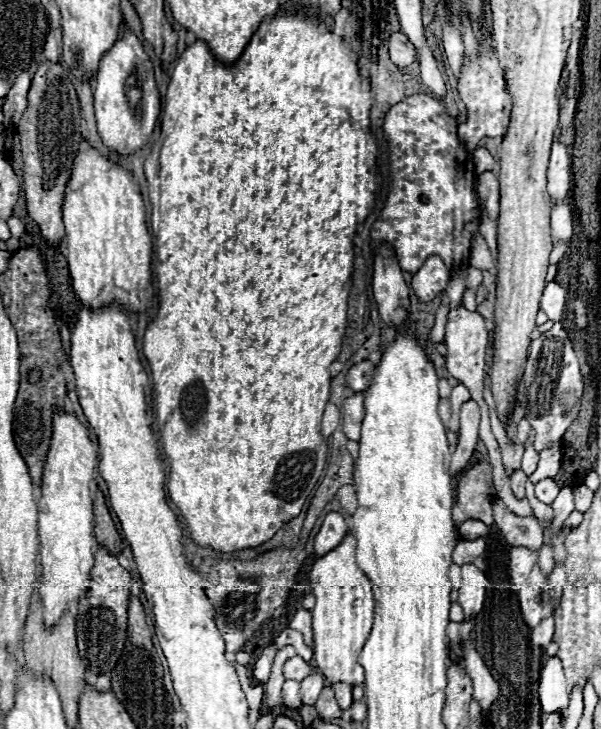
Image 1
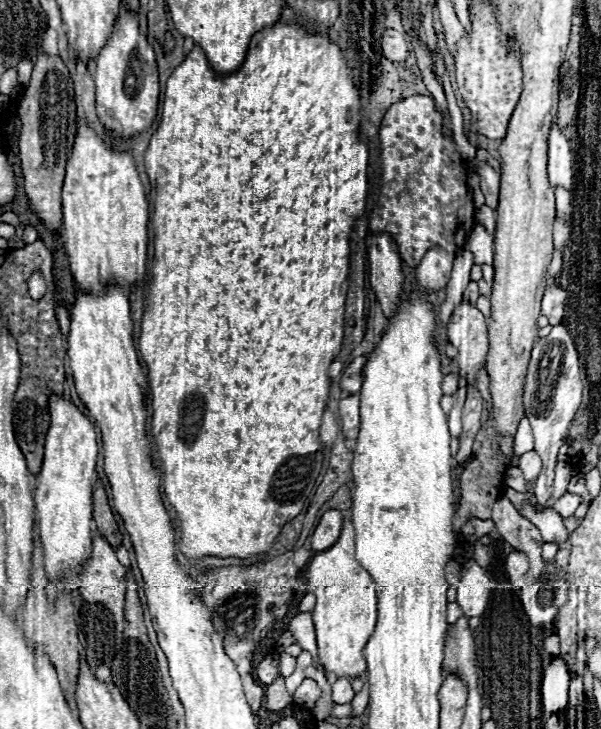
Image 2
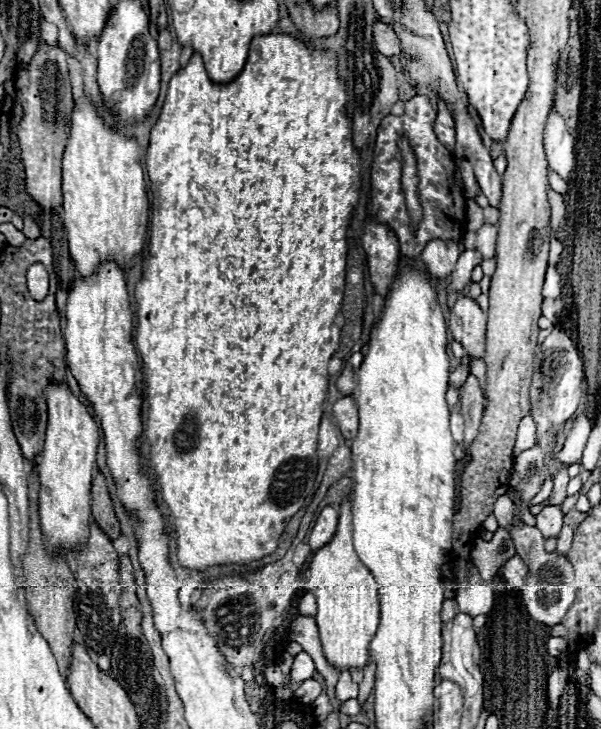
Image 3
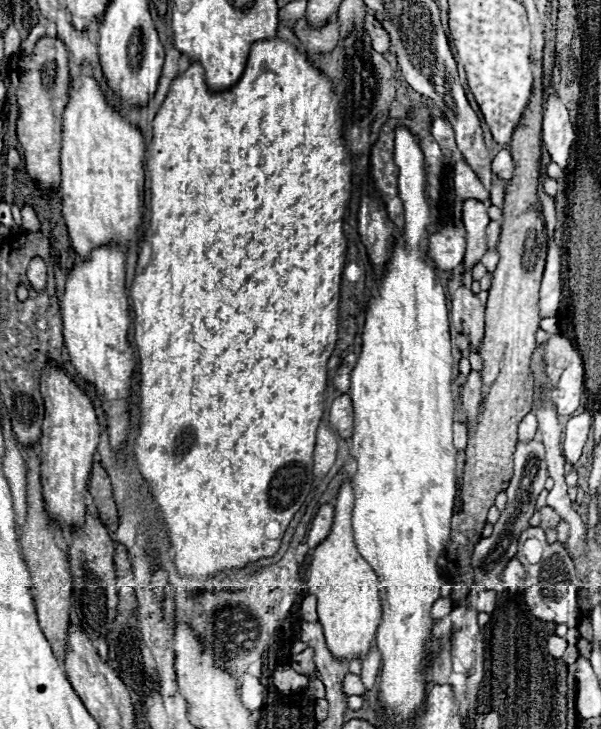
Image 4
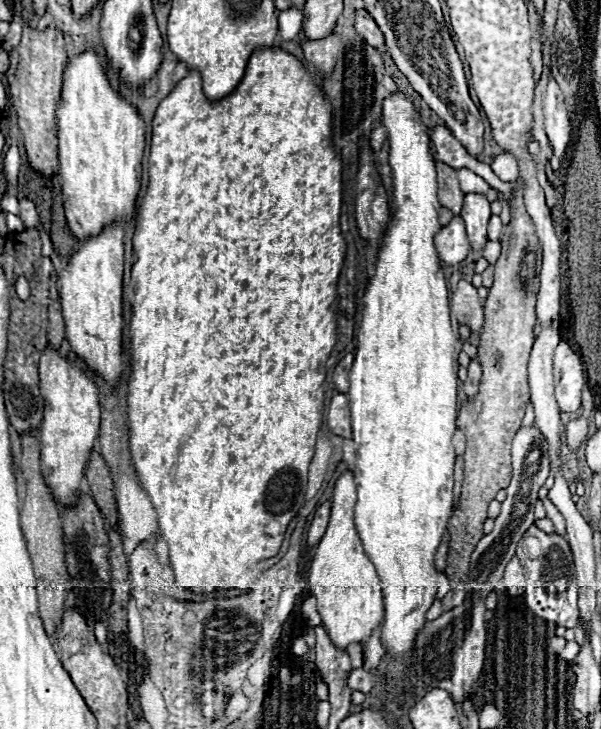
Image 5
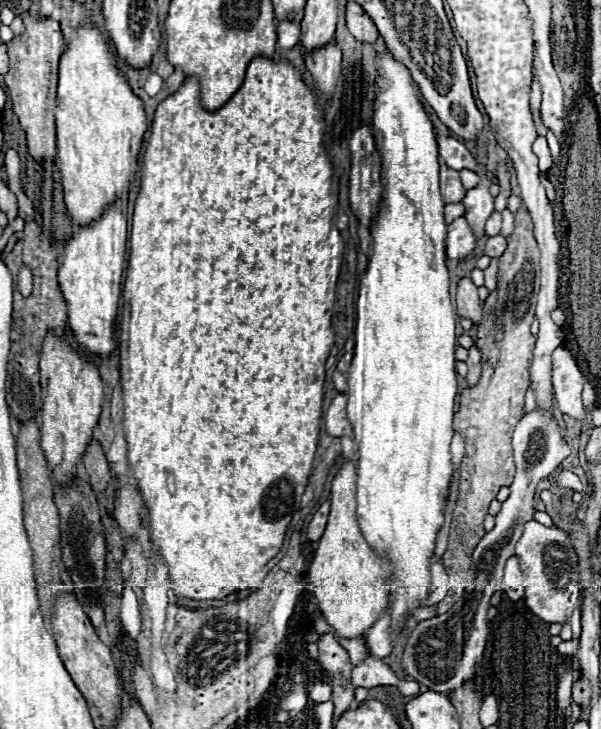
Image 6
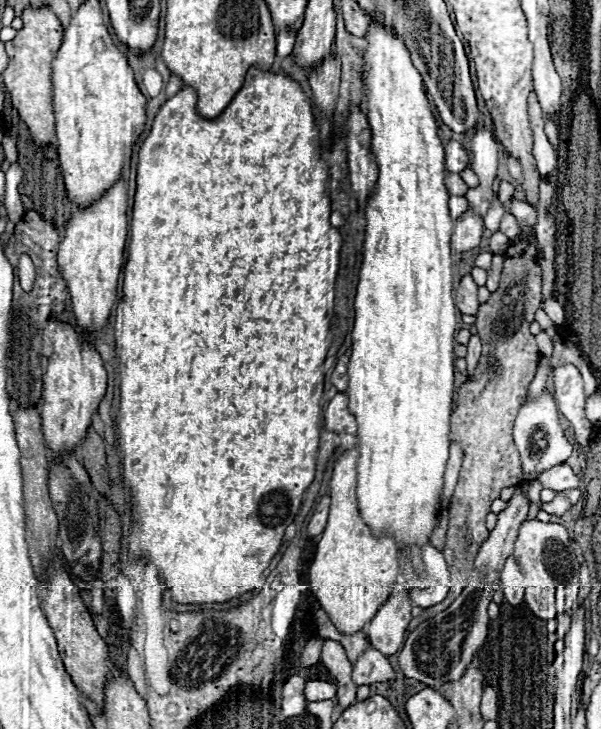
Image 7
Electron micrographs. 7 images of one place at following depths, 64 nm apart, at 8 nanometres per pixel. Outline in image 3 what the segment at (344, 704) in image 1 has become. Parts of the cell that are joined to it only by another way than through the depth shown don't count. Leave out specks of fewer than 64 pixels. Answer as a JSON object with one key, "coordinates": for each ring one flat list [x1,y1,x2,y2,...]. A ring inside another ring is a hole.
{"coordinates":[[342,672,338,684,336,684,336,696,340,702,346,702,348,698,356,698,358,696,358,684,350,678,350,672]]}

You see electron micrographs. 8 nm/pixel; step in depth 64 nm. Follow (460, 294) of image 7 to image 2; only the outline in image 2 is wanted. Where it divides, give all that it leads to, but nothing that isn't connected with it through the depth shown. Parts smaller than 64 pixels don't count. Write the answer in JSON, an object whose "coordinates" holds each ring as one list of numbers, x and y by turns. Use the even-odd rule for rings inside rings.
{"coordinates":[[462,300,448,322,448,340,458,348,458,356,454,358,454,372,458,372,466,382,476,382,476,372,480,366,484,366,484,358,488,352,488,334,486,334,486,318,482,312,472,306,470,302]]}

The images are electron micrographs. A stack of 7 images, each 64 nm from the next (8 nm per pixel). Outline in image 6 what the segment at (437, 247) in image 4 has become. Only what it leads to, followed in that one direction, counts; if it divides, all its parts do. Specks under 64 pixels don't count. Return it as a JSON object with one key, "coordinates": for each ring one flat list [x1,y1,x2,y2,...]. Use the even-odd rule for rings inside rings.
{"coordinates":[[464,216,456,218,448,226,448,236,446,236,446,256,450,260,460,260,468,256,476,248,478,238,474,236,468,220]]}

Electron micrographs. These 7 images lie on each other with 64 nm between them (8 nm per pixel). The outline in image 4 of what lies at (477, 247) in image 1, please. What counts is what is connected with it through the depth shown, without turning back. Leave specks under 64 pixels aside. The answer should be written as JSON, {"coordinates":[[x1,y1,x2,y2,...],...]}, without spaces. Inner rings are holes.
{"coordinates":[[492,220,486,228,486,246,492,248,498,244,498,238,500,238,500,222,498,220]]}

